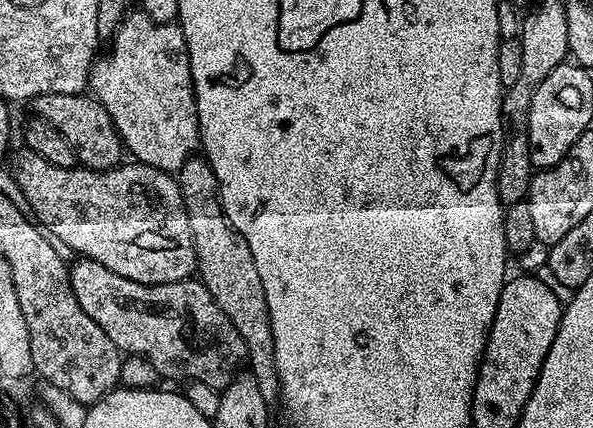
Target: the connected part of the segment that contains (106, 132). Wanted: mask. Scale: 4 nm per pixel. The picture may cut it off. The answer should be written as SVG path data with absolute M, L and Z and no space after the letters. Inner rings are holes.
M88 93L64 94L40 94L32 99L32 113L51 124L71 144L78 163L87 170L111 170L122 161L123 143L117 126L111 120L111 116L103 108L103 104Z

